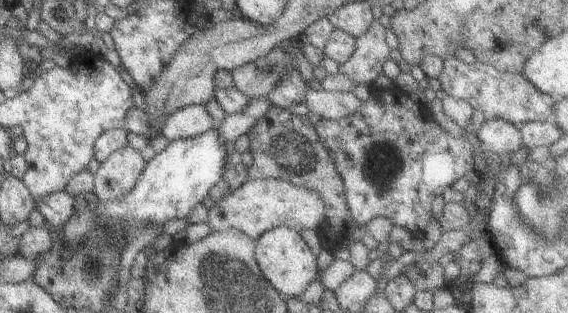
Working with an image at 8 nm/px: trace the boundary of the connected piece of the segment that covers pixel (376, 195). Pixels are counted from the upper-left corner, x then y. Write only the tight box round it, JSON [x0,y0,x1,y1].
[314,90,474,236]

